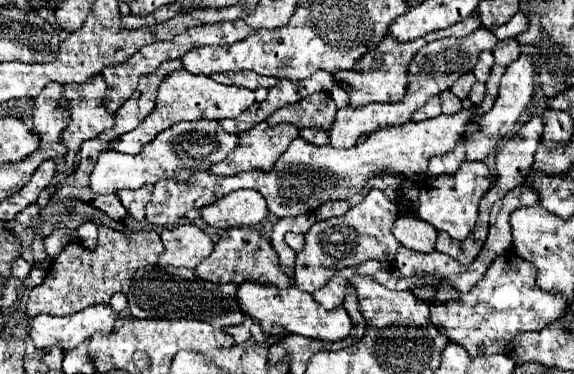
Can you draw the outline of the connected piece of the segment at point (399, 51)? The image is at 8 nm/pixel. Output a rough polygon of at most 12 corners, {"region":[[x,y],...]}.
{"region":[[469,16],[411,42],[385,36],[359,60],[335,72],[353,108],[397,102],[407,66],[427,42],[461,38],[481,26]]}

